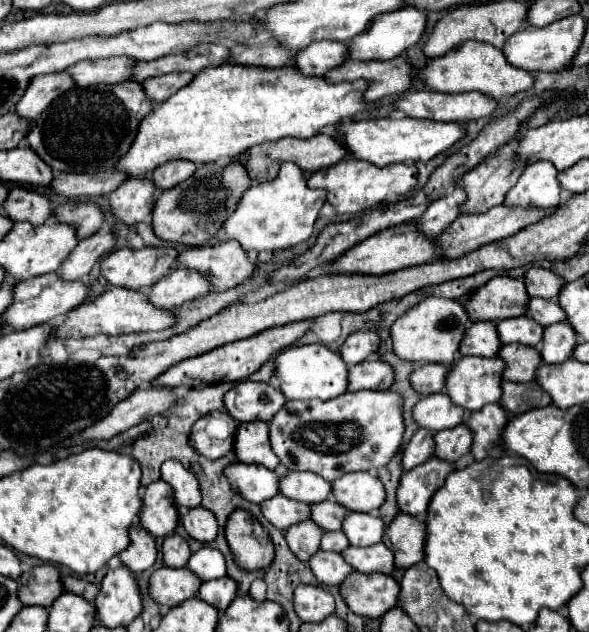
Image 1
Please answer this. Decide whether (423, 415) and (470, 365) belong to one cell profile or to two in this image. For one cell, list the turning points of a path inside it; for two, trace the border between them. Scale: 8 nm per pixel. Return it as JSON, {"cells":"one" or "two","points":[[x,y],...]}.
{"cells":"two","points":[[445,391],[445,393],[449,396],[449,399],[452,401],[452,404],[455,404],[456,406],[463,408],[467,414]]}

